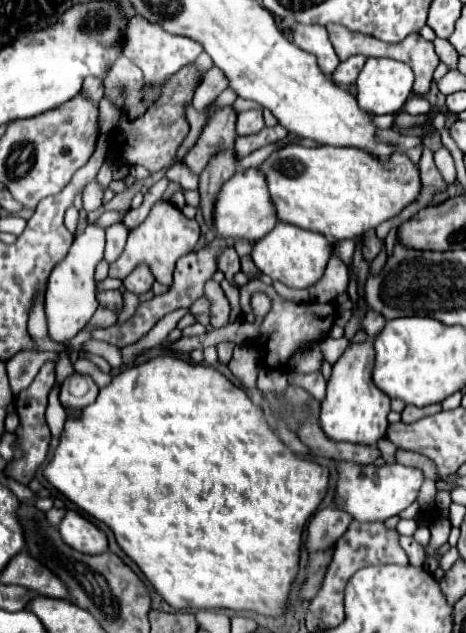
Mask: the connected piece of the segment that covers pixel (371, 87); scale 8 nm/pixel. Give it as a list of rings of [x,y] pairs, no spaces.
[[[369,58],[355,84],[357,84],[357,104],[361,110],[373,114],[399,112],[405,100],[411,96],[413,72],[405,62],[393,58]]]

